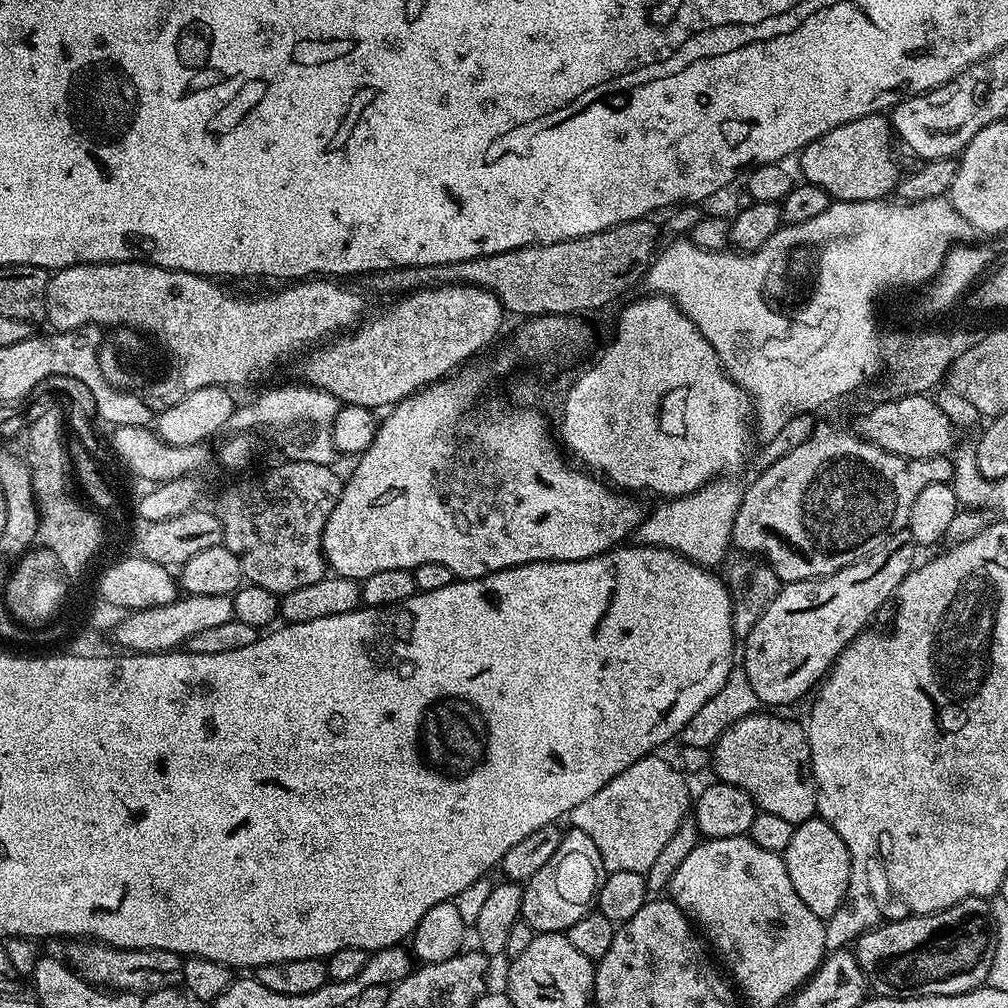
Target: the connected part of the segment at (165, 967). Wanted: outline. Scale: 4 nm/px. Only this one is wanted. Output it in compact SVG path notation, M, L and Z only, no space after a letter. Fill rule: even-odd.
M68 942L62 953L69 968L86 982L118 992L147 994L163 988L180 988L184 983L182 958L157 948L111 948L99 942Z

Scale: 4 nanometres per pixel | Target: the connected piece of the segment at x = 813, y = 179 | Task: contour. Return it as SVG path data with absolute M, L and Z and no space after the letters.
M877 114L875 116L863 116L858 118L854 122L846 122L842 126L838 126L834 130L830 130L826 134L822 134L822 138L818 138L814 142L810 142L801 148L798 153L798 161L800 160L800 172L807 183L818 186L822 190L826 190L826 194L832 200L845 200L846 202L862 202L863 200L883 200L891 197L896 191L896 181L898 179L898 173L896 173L896 164L892 161L892 140L894 144L894 133L889 120L889 117L884 114Z

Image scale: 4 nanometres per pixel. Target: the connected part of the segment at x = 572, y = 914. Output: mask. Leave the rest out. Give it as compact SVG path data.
M569 827L561 835L558 850L554 850L550 862L546 862L546 866L542 866L542 870L538 870L538 874L531 876L523 885L520 919L527 922L536 934L567 933L568 928L574 926L574 922L578 922L578 918L593 911L604 871L602 855L593 839L582 830Z

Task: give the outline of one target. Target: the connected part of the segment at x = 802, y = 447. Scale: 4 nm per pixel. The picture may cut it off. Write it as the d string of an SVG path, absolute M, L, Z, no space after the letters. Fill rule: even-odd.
M820 424L812 432L809 440L796 444L785 456L780 456L749 488L743 489L744 497L738 506L738 514L734 518L734 530L732 531L733 549L744 554L755 554L757 557L767 560L769 566L778 574L778 578L784 584L793 584L799 580L821 580L823 576L834 574L862 557L876 551L890 536L897 536L908 527L910 510L914 506L914 498L926 490L931 484L947 484L954 475L954 464L947 455L911 460L909 457L900 457L898 454L888 453L880 449L876 444L868 443L856 434L851 427L843 428L840 424Z

